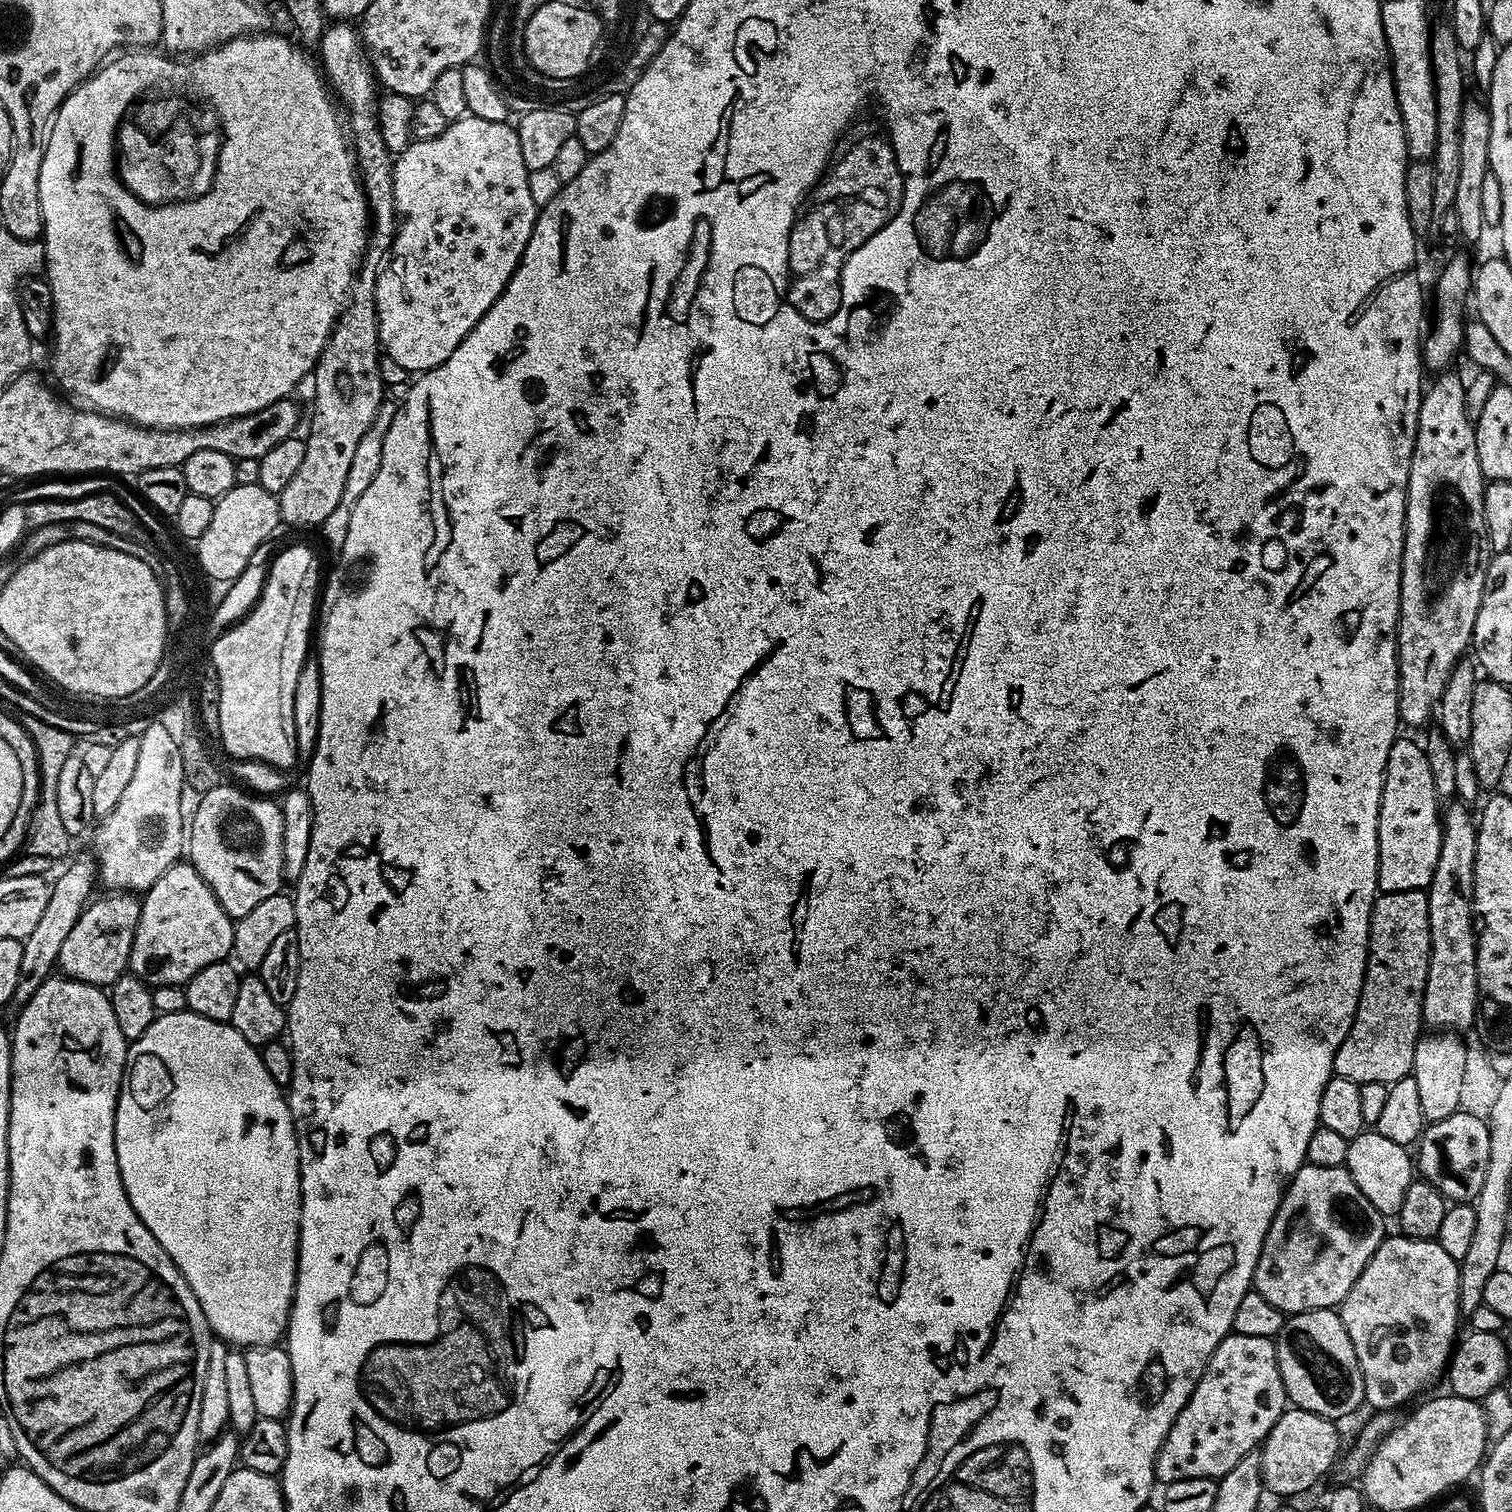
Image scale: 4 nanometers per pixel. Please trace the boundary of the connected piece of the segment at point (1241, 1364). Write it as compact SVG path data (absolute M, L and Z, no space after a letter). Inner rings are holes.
M1232 1332L1214 1350L1192 1397L1174 1418L1170 1434L1156 1455L1156 1478L1161 1485L1182 1478L1219 1481L1246 1454L1257 1451L1274 1422L1289 1407L1282 1374L1278 1370L1276 1341Z

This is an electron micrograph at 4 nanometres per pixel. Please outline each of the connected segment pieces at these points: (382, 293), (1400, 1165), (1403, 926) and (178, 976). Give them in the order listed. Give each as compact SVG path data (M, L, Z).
M465 114L451 121L440 134L425 140L413 139L407 148L399 149L392 161L392 207L395 215L400 216L400 225L396 228L396 237L392 240L392 257L384 264L384 269L376 276L376 338L383 355L388 356L400 368L411 374L423 374L437 368L453 349L460 344L465 334L480 321L486 310L500 295L507 279L516 267L524 245L528 243L528 234L534 223L538 206L526 194L521 194L522 186L527 185L528 172L522 170L520 147L513 125L505 122L486 122L482 118Z
M1366 1130L1348 1142L1348 1173L1354 1178L1358 1190L1366 1194L1369 1202L1385 1218L1395 1217L1399 1213L1402 1198L1406 1198L1406 1190L1413 1182L1414 1160L1408 1157L1408 1152L1405 1145L1390 1142L1390 1138L1382 1138L1382 1134L1374 1130Z
M1427 891L1380 892L1376 901L1372 903L1372 917L1368 927L1368 969L1364 971L1364 985L1360 991L1356 1017L1342 1046L1338 1046L1332 1063L1335 1075L1350 1078L1358 1085L1366 1082L1382 1082L1389 1085L1411 1073L1414 1050L1422 1035L1424 1024L1424 991L1431 953Z
M177 862L143 893L127 967L133 977L149 985L183 986L198 970L219 964L229 955L233 927L232 917L224 913L191 863Z

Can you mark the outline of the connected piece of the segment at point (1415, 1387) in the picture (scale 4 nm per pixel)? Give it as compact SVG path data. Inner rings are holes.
M1403 1234L1389 1235L1376 1248L1376 1253L1366 1262L1362 1274L1350 1286L1350 1294L1338 1305L1342 1326L1354 1342L1354 1354L1358 1354L1358 1366L1364 1379L1364 1399L1372 1410L1396 1410L1415 1392L1445 1375L1449 1359L1458 1340L1456 1327L1462 1313L1458 1298L1460 1266L1450 1258L1446 1250L1434 1238L1416 1240Z

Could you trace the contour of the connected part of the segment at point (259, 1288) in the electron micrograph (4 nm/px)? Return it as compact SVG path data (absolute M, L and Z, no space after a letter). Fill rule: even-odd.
M166 1012L157 1015L155 1020L150 1022L150 1026L146 1026L146 1030L136 1040L131 1041L128 1045L128 1057L124 1059L124 1070L120 1077L120 1091L116 1093L116 1117L114 1118L114 1142L116 1143L116 1158L118 1162L118 1170L122 1186L128 1195L130 1206L138 1214L138 1218L146 1226L146 1230L150 1230L150 1234L160 1243L160 1251L171 1260L184 1278L184 1283L188 1285L191 1299L200 1307L200 1312L204 1315L204 1320L225 1340L223 1343L228 1346L239 1346L241 1349L262 1348L272 1346L277 1343L276 1340L285 1335L288 1326L288 1314L292 1307L292 1298L296 1290L296 1257L298 1255L298 1245L300 1243L300 1155L296 1152L296 1131L292 1125L292 1115L288 1110L288 1102L285 1093L276 1085L271 1076L267 1074L261 1062L261 1053L258 1051L257 1045L246 1042L246 1038L242 1038L242 1034L238 1034L238 1030L234 1030L229 1022L223 1020L215 1020L214 1018L206 1018L197 1012Z

